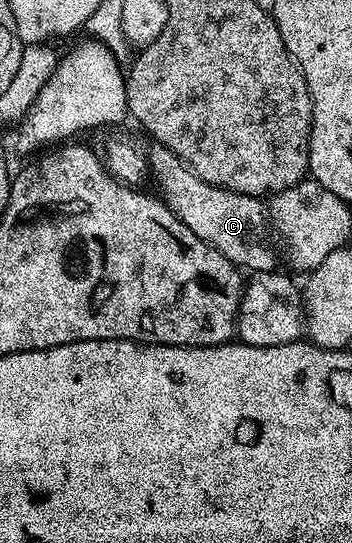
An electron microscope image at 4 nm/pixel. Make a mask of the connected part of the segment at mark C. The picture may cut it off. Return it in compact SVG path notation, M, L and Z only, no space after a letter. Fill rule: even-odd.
M161 146L151 149L148 152L148 164L153 175L154 172L158 175L158 184L162 187L161 199L178 215L180 222L184 222L184 226L188 226L188 230L196 234L196 238L220 250L224 258L247 273L272 272L279 267L273 246L266 244L268 212L259 197L245 196L227 188L212 186L186 167L180 157L172 154L172 150Z

